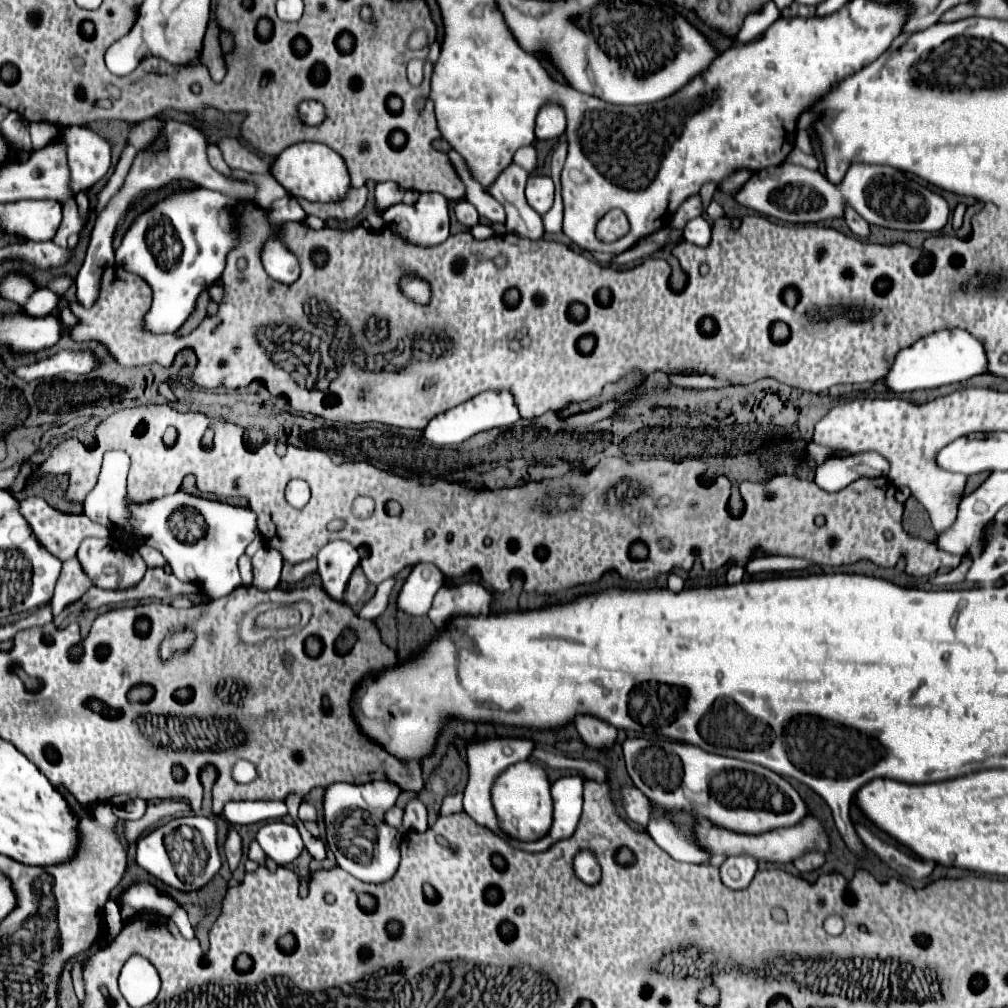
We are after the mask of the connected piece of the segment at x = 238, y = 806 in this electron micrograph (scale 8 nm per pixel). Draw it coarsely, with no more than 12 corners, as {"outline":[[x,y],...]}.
{"outline":[[229,801],[229,825],[251,825],[287,815],[283,801]]}

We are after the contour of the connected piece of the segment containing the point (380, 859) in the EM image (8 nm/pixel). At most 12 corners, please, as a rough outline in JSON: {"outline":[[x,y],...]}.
{"outline":[[333,783],[327,845],[337,865],[383,883],[401,835],[385,823],[399,787]]}

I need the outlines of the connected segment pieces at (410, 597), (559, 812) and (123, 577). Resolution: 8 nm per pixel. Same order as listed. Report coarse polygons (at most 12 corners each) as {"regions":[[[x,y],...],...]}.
{"regions":[[[433,563],[415,565],[399,609],[427,615],[445,577]],[[561,777],[551,784],[553,827],[535,843],[511,845],[547,851],[571,837],[581,817],[583,779]],[[89,537],[77,557],[101,589],[123,591],[145,575],[141,555],[111,537]]]}

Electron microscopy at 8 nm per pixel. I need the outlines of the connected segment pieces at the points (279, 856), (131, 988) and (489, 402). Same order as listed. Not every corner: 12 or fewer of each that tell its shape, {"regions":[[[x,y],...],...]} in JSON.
{"regions":[[[283,821],[265,823],[257,841],[279,865],[303,851],[297,827]],[[141,955],[119,973],[119,991],[131,1007],[155,1001],[161,981]],[[507,391],[437,415],[427,441],[457,445],[519,421]]]}

